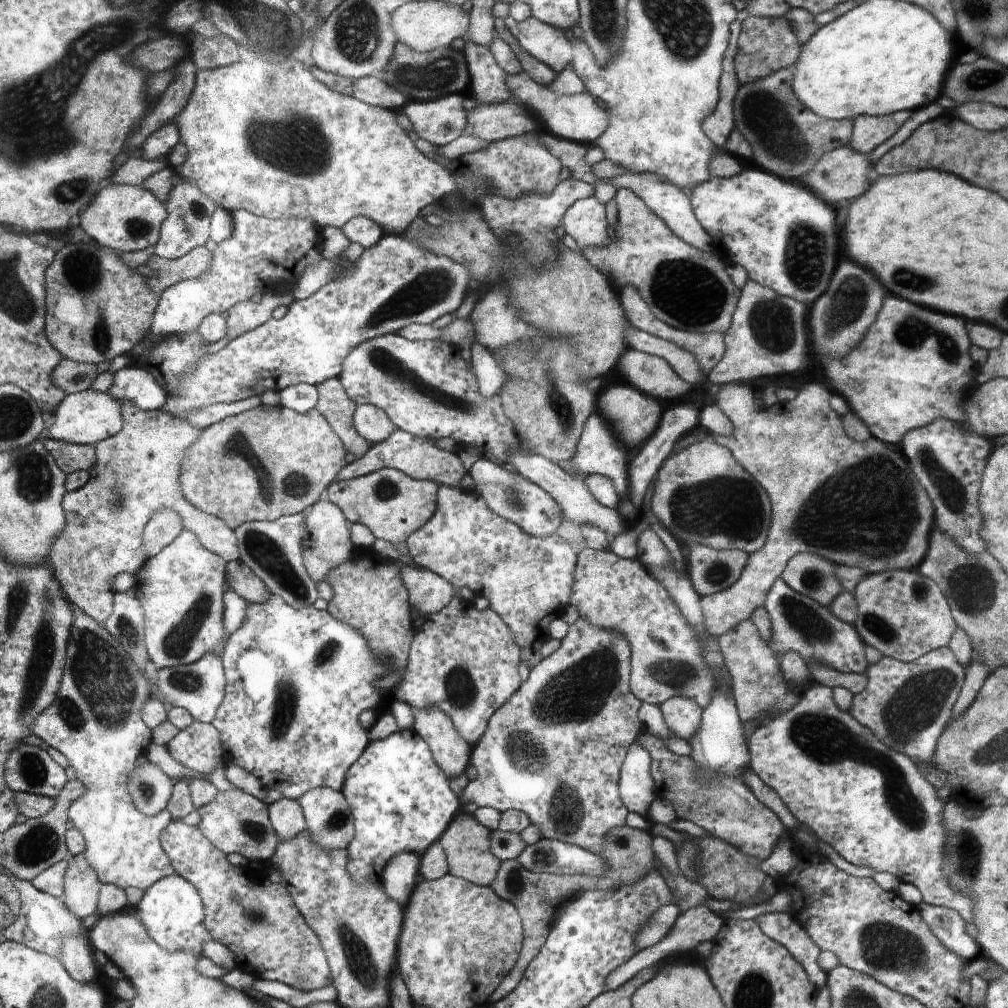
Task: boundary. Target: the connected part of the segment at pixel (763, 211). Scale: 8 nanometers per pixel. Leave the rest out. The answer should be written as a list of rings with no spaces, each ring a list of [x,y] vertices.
[[[755,166],[742,169],[733,177],[710,178],[692,190],[690,200],[695,217],[714,241],[715,251],[725,262],[742,266],[750,280],[805,305],[813,304],[826,292],[838,260],[838,218],[832,206],[812,190]]]

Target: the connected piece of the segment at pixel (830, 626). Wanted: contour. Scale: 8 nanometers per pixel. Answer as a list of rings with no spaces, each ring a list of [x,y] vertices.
[[[781,577],[767,594],[764,608],[769,612],[773,628],[773,638],[768,645],[779,658],[786,650],[793,650],[800,654],[806,664],[812,659],[833,666],[843,673],[862,674],[867,671],[869,663],[864,654],[864,642],[855,626],[836,618],[828,607],[792,590]]]

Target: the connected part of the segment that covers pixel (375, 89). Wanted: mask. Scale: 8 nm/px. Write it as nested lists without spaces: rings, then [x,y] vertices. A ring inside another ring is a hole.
[[[364,77],[353,82],[353,92],[357,99],[369,105],[381,106],[388,110],[402,110],[408,98],[377,77]]]

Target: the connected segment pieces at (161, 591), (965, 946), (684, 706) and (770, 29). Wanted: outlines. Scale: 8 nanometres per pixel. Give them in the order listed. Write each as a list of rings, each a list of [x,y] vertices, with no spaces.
[[[184,529],[179,539],[153,556],[136,575],[135,589],[142,600],[147,617],[147,645],[156,669],[176,668],[191,665],[210,653],[226,653],[231,633],[226,624],[227,578],[230,577],[230,563],[218,553],[203,545],[200,537],[190,529]]]
[[[922,901],[916,907],[922,919],[930,927],[948,950],[955,952],[967,961],[972,961],[982,953],[979,944],[966,932],[966,921],[959,912],[943,906],[934,906]]]
[[[681,696],[671,697],[659,708],[668,728],[676,736],[689,742],[689,738],[699,727],[703,708],[695,700]]]
[[[749,15],[743,21],[744,34],[739,34],[740,54],[735,56],[735,71],[740,74],[740,84],[765,79],[777,70],[795,66],[796,61],[799,61],[803,47],[785,17],[764,18]]]

